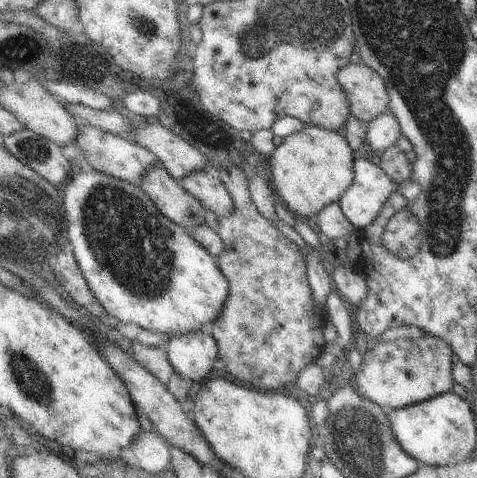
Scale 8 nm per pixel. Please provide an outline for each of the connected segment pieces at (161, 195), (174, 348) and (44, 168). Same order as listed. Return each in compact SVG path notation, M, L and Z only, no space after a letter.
M162 166L152 167L138 185L156 209L186 230L205 225L206 208L200 200L184 191Z
M200 329L174 336L167 348L167 358L174 371L194 388L214 373L216 340Z
M28 128L11 133L10 135L4 135L2 140L3 148L14 156L17 160L20 160L25 166L32 168L40 177L44 178L52 185L64 186L72 176L69 174L71 164L63 156L62 147L57 146L54 142L31 132Z

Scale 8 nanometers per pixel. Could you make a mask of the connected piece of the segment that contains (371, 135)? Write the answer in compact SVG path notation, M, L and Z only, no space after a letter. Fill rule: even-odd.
M387 110L368 123L365 142L368 143L372 151L382 154L389 147L397 145L397 140L400 137L399 123L394 119L393 113Z

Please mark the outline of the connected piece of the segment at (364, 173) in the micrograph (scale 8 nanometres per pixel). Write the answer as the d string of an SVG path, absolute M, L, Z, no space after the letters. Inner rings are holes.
M364 158L355 160L353 174L352 185L337 202L344 217L362 233L375 222L398 185L392 183L383 169Z

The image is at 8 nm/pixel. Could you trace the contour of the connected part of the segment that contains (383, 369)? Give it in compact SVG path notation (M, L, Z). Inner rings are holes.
M426 335L417 340L399 339L367 344L362 369L356 371L357 392L385 410L400 409L419 404L452 390L455 382L451 372L453 351L442 338Z

